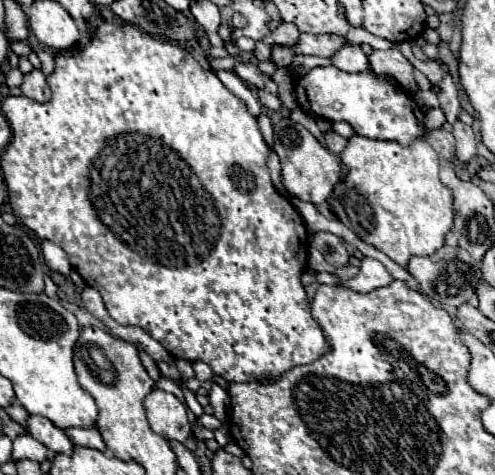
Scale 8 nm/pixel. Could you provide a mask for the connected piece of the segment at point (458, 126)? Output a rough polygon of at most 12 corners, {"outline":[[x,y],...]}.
{"outline":[[456,120],[456,158],[470,162],[476,156],[476,138],[472,128]]}

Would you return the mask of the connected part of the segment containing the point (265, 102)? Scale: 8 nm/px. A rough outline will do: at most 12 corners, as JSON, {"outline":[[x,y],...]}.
{"outline":[[258,90],[258,100],[268,110],[278,110],[280,100],[274,94]]}

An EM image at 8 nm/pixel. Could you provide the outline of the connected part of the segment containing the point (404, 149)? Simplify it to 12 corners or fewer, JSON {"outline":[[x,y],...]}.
{"outline":[[356,134],[334,196],[404,268],[444,246],[452,192],[424,138]]}

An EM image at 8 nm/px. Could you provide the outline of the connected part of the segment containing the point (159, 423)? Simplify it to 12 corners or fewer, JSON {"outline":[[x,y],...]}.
{"outline":[[154,388],[144,406],[150,428],[166,440],[186,442],[186,406]]}

